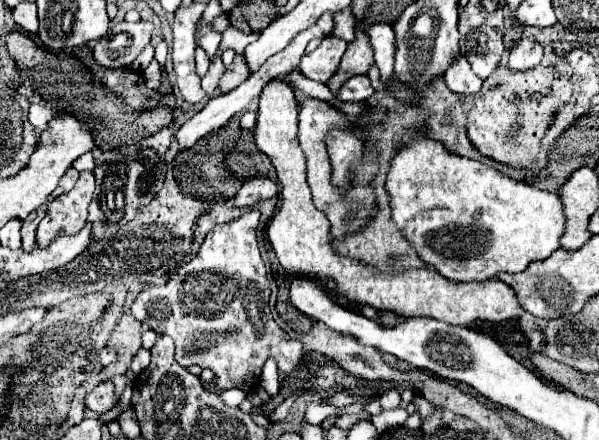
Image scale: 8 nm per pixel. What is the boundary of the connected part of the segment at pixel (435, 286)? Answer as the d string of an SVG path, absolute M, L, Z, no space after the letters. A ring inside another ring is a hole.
M281 79L269 81L259 99L255 143L275 165L281 183L281 207L267 225L267 237L281 267L293 273L309 273L319 279L331 279L341 295L367 303L375 309L393 311L401 317L433 317L437 321L447 321L449 325L469 325L471 321L501 323L507 319L519 319L523 315L517 295L499 279L489 279L483 283L453 283L441 277L433 267L379 275L355 259L337 255L329 241L329 221L311 201L305 155L297 135L297 113L299 109L293 89Z

